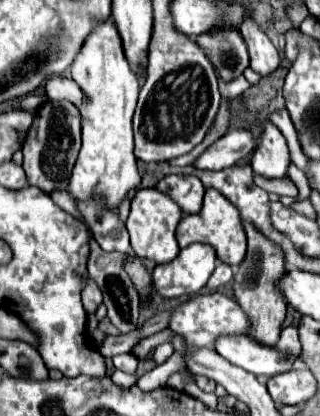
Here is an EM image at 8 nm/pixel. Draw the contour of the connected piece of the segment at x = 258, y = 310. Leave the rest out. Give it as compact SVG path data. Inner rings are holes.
M244 221L244 229L246 229L246 237L248 237L248 253L246 253L244 261L238 265L238 271L234 275L234 297L250 319L252 331L248 335L260 343L276 345L284 317L286 317L284 295L280 293L280 289L276 289L276 285L280 283L280 277L284 277L284 273L286 273L284 253L280 249L280 245L276 245L274 241L268 241L262 233L256 233L256 229L252 229L252 225L248 225L248 221Z

